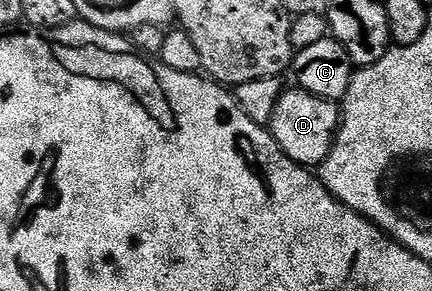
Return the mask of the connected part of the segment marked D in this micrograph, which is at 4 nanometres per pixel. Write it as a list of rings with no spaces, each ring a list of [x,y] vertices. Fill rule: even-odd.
[[[292,87],[280,97],[273,111],[269,133],[274,144],[279,146],[279,152],[288,161],[304,167],[319,167],[333,147],[340,120],[341,109],[336,102],[325,101],[320,97],[309,95],[304,89]]]

